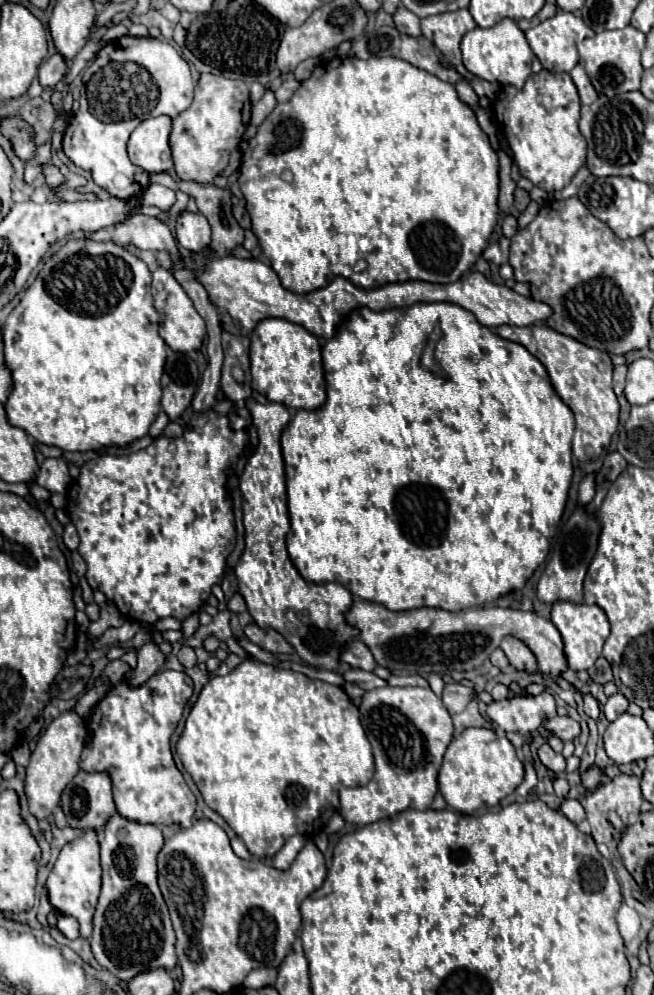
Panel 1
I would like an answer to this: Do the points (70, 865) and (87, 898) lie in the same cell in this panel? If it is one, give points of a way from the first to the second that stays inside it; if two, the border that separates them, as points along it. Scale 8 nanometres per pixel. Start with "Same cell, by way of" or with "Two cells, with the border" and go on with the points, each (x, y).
Same cell, by way of (78, 879)

